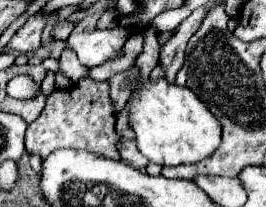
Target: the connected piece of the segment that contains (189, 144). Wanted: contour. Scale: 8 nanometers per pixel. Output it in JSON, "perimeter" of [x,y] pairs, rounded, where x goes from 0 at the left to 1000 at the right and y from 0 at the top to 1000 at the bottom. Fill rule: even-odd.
{"perimeter":[[[594,386],[586,406],[541,406],[496,493],[489,599],[511,638],[519,725],[571,783],[602,802],[677,802],[677,792],[737,792],[774,773],[812,734],[835,676],[827,589],[805,551],[767,512],[744,464],[684,415],[632,406],[624,386]]]}

